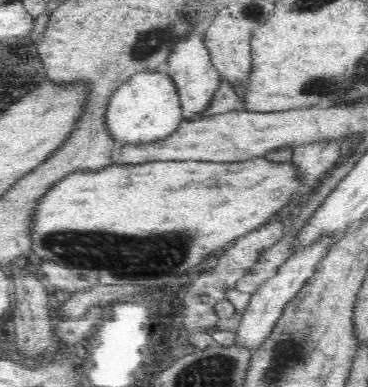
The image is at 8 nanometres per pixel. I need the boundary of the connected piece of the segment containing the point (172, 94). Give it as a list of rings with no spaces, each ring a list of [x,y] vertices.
[[[161,69],[155,72],[137,72],[125,84],[121,84],[110,96],[105,120],[108,133],[122,146],[163,140],[177,131],[184,122],[178,90],[169,75]]]

